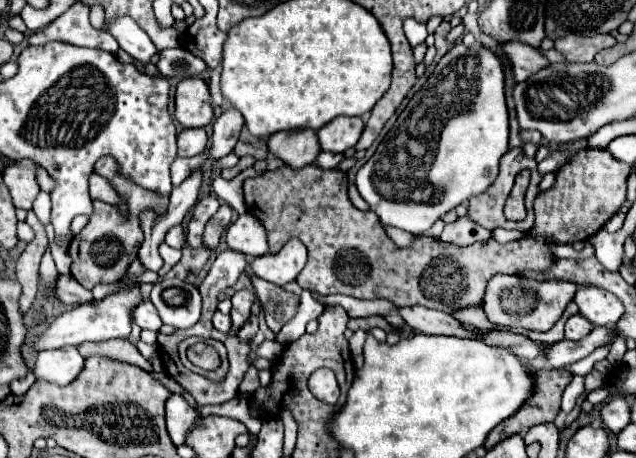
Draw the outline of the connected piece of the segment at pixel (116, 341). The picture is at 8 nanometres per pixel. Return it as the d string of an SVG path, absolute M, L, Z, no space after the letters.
M114 338L104 342L83 342L81 346L77 346L79 354L83 358L87 356L100 355L113 360L123 360L127 364L135 364L139 368L145 368L147 372L153 372L151 362L147 362L139 350L127 339Z

